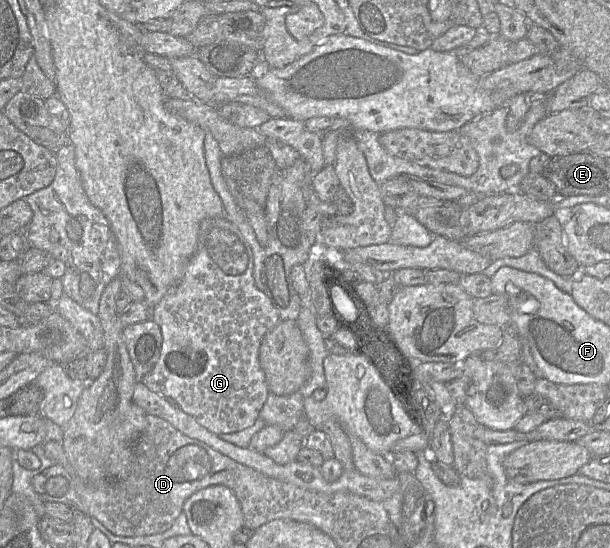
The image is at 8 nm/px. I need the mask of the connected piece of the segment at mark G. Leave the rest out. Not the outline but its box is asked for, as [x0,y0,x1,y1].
[139,217,281,435]

